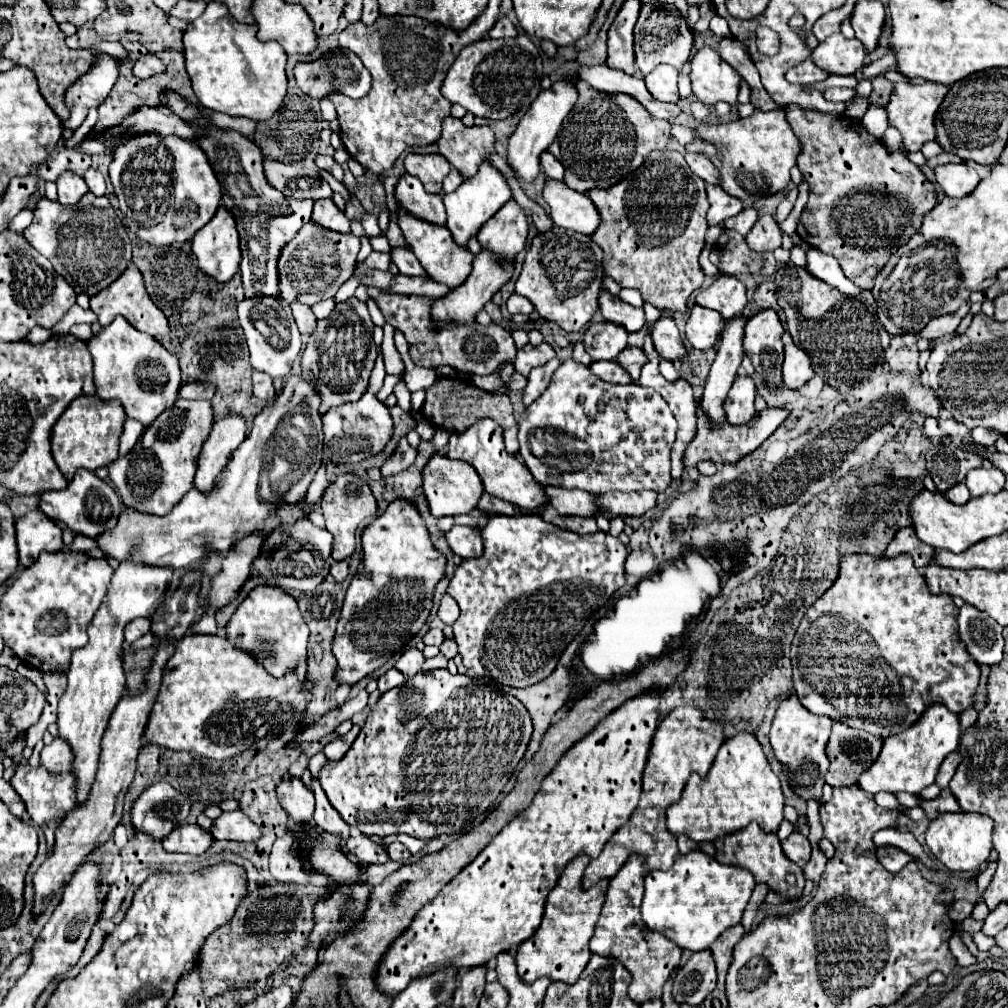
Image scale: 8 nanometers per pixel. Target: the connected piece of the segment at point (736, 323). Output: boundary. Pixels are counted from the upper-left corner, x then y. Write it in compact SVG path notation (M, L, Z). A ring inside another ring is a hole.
M740 315L726 325L726 329L722 333L720 349L710 367L710 375L706 379L700 405L704 405L704 411L708 413L708 417L712 421L726 421L722 403L738 375L738 367L744 357L742 339L744 339L746 321L748 321L748 315Z

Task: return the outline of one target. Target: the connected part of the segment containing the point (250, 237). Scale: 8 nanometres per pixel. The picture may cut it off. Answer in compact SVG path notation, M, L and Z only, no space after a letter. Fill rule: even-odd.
M168 93L168 107L190 125L196 125L198 129L208 129L208 135L200 137L198 145L208 155L212 167L218 173L222 171L222 177L218 177L222 185L222 205L226 205L234 213L238 223L240 249L242 249L240 271L242 271L246 297L280 297L278 269L276 269L276 261L280 259L280 249L284 249L284 245L288 245L288 241L294 239L300 227L310 221L314 201L312 199L294 201L292 197L286 197L284 193L268 185L262 171L262 153L248 137L236 131L224 131L212 127L210 121L198 113L200 107L188 105L176 93ZM252 199L254 199L254 207L252 207Z

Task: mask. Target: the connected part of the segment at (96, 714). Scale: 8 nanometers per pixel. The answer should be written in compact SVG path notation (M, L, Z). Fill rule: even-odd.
M130 557L124 559L112 573L108 593L88 625L88 643L76 649L76 653L72 653L72 663L66 673L68 687L58 705L58 729L60 737L72 745L72 751L76 755L72 773L78 777L78 803L84 803L88 799L88 791L94 783L98 767L102 735L126 687L126 677L122 669L124 627L136 617L156 615L156 611L164 603L172 571L174 569L168 567L144 565Z

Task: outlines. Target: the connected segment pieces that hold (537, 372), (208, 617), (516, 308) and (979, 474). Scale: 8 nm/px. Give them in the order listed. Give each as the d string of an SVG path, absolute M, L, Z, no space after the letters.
M552 359L546 365L532 369L532 373L528 375L528 385L524 389L524 397L522 397L524 407L526 405L532 405L542 395L542 391L548 387L550 377L552 377L552 373L556 371L558 365L560 365L560 359Z
M204 613L196 623L192 623L190 629L196 631L196 633L206 633L206 635L218 633L218 625L216 625L216 619L214 619L212 613Z
M518 293L510 295L510 299L506 301L506 305L508 305L510 315L516 315L516 313L526 313L526 315L530 315L530 313L534 311L534 305L532 305L526 297L520 297Z
M982 465L978 469L972 469L966 477L966 485L972 493L972 499L982 497L986 493L1000 493L1004 489L1004 483L1006 475L994 465Z

